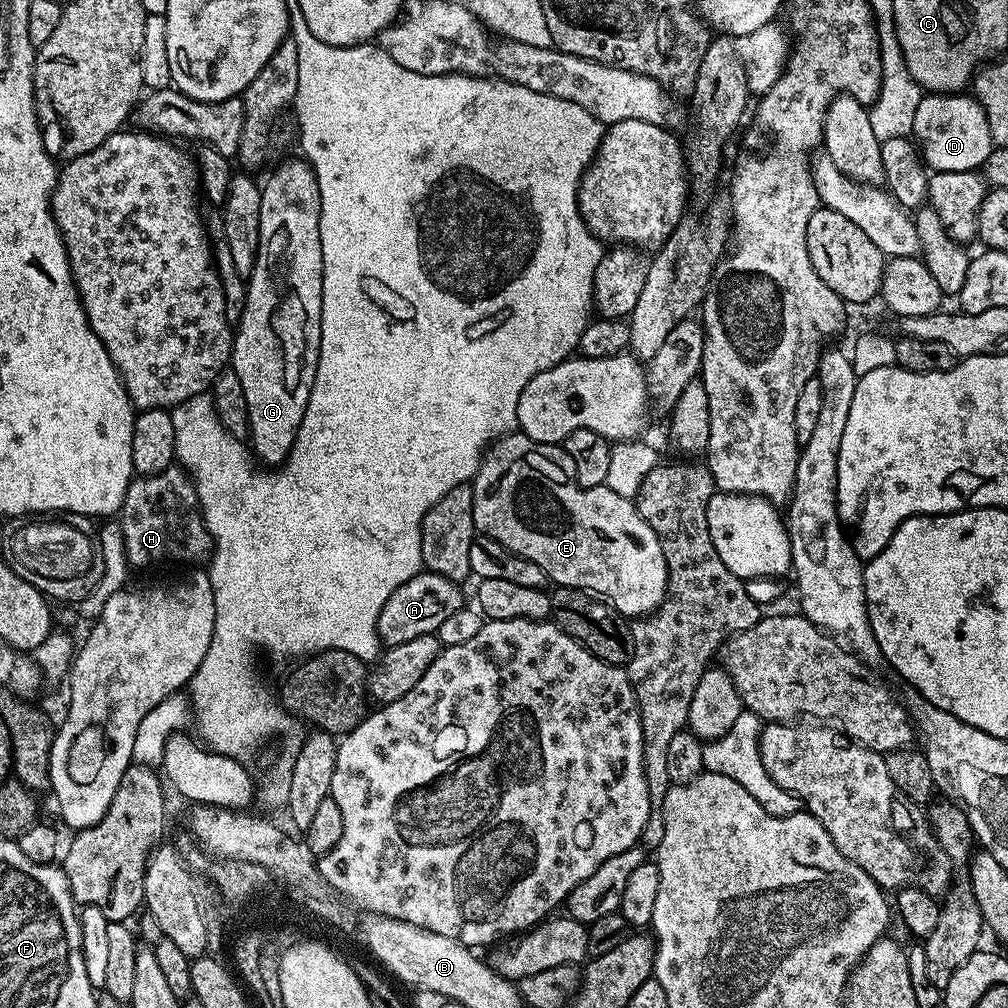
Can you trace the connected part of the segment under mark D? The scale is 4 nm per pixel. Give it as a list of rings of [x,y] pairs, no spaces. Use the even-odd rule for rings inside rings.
[[[964,94],[929,95],[927,98],[921,99],[920,109],[914,114],[912,136],[918,141],[922,159],[932,172],[949,172],[950,170],[974,172],[977,171],[978,166],[983,165],[984,158],[992,153],[994,147],[992,135],[990,134],[990,126],[984,122],[982,106],[975,98],[965,96]]]

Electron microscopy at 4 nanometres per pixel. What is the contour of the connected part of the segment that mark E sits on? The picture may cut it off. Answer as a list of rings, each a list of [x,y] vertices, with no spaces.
[[[509,434],[500,437],[495,444],[485,451],[476,476],[470,481],[472,486],[472,513],[477,533],[489,536],[498,541],[506,550],[534,562],[534,566],[542,566],[553,585],[562,588],[583,589],[584,592],[597,598],[603,598],[624,618],[647,618],[660,607],[668,592],[668,571],[666,570],[666,554],[662,554],[662,542],[658,542],[658,534],[650,530],[646,518],[636,509],[632,500],[622,498],[622,494],[614,494],[607,484],[584,488],[576,481],[574,462],[570,462],[570,454],[559,444],[539,444],[523,434]]]

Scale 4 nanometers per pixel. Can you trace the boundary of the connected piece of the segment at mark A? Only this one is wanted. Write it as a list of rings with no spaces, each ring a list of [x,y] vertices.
[[[421,570],[410,582],[402,582],[390,598],[386,598],[386,606],[378,614],[376,633],[380,635],[381,645],[393,648],[402,646],[402,642],[410,642],[413,638],[422,638],[435,634],[438,626],[454,614],[454,610],[465,607],[466,600],[460,593],[461,585],[440,574]]]

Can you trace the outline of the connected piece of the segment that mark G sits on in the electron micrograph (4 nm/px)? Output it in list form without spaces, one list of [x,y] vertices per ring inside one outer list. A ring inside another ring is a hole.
[[[297,158],[280,164],[268,181],[263,181],[262,214],[258,254],[252,273],[246,278],[244,309],[234,324],[230,370],[242,382],[242,398],[246,398],[248,435],[255,459],[264,466],[284,463],[294,446],[302,414],[310,402],[316,367],[320,357],[322,334],[322,242],[320,241],[320,196],[316,176],[307,160]]]

